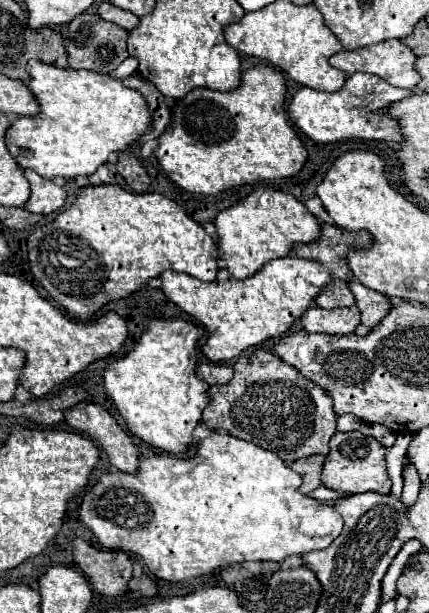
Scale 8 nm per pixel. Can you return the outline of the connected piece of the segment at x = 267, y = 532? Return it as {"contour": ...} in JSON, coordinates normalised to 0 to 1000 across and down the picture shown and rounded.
{"contour":[[[499,705],[494,711],[476,715],[462,724],[462,734],[457,734],[452,747],[415,747],[415,744],[378,737],[378,741],[359,741],[359,744],[331,744],[326,770],[317,777],[294,773],[294,770],[247,770],[247,773],[238,773],[233,786],[219,796],[210,796],[210,803],[196,809],[182,835],[186,835],[191,852],[205,861],[214,861],[214,868],[228,874],[233,887],[247,897],[308,900],[308,904],[317,904],[317,907],[326,907],[336,914],[336,923],[364,943],[392,946],[392,949],[429,949],[429,946],[443,946],[443,943],[494,936],[508,927],[527,927],[527,923],[559,920],[559,917],[657,917],[671,907],[709,907],[709,904],[718,904],[727,897],[755,897],[755,894],[765,894],[774,887],[774,881],[797,868],[802,848],[779,832],[774,822],[760,822],[760,819],[732,816],[732,812],[723,812],[713,806],[699,806],[695,803],[699,790],[704,790],[704,780],[685,767],[676,767],[639,737],[625,737],[625,734],[615,734],[606,728],[578,724],[573,718],[555,718],[545,711]]]}

